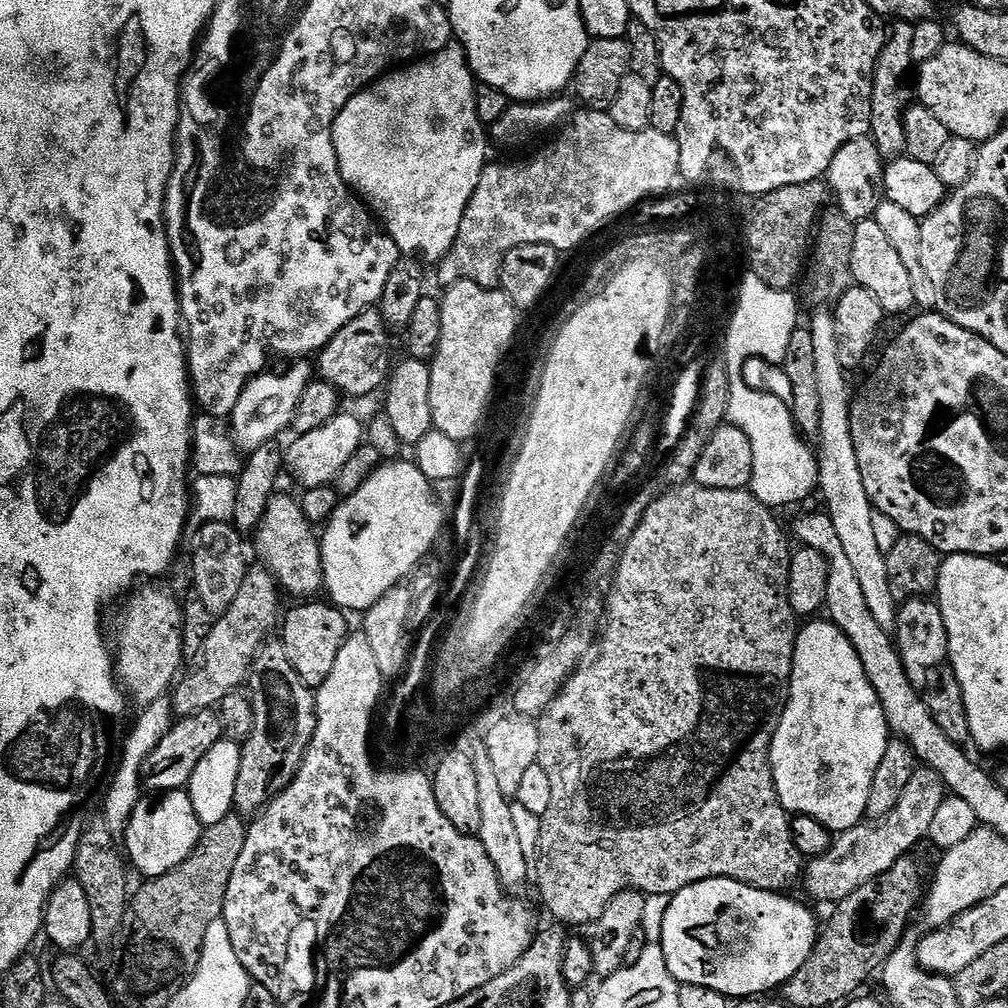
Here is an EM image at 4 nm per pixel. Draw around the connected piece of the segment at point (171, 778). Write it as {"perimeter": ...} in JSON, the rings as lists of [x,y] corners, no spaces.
{"perimeter":[[[219,711],[179,717],[166,734],[166,738],[162,738],[158,746],[154,746],[154,754],[146,758],[143,787],[153,788],[156,794],[187,789],[194,770],[198,770],[198,762],[202,762],[202,758],[206,758],[206,754],[210,754],[210,750],[214,750],[214,746],[218,746],[222,739],[225,739],[225,735]]]}

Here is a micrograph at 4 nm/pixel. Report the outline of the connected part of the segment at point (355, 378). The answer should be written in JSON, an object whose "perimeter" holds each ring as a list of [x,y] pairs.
{"perimeter":[[[379,307],[367,308],[354,322],[346,322],[334,338],[325,348],[318,353],[320,368],[318,364],[319,379],[324,380],[330,386],[334,386],[337,392],[348,396],[368,396],[385,387],[390,379],[390,373],[394,367],[392,360],[392,348],[388,345],[390,329]]]}

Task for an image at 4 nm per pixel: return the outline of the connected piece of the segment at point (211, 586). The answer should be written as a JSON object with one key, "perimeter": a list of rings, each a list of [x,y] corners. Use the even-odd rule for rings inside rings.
{"perimeter":[[[208,523],[199,527],[198,544],[192,560],[194,593],[215,617],[221,616],[233,605],[242,588],[242,581],[250,567],[246,562],[244,536],[231,523]]]}

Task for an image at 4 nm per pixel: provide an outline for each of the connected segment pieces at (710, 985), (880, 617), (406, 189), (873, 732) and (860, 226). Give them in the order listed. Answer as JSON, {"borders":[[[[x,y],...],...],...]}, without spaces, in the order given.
{"borders":[[[[703,880],[677,892],[672,897],[669,910],[666,912],[665,922],[662,923],[662,938],[659,943],[660,949],[666,954],[666,966],[670,966],[670,974],[676,979],[676,983],[706,986],[706,990],[718,990],[718,994],[729,998],[760,998],[768,994],[764,992],[770,991],[771,988],[779,989],[790,978],[794,978],[794,974],[798,974],[798,970],[802,970],[802,962],[806,962],[806,958],[810,958],[812,947],[816,944],[818,924],[816,928],[816,920],[806,905],[799,904],[798,901],[791,900],[790,897],[791,895],[779,892],[763,892],[733,880]]],[[[820,310],[810,321],[814,338],[814,362],[818,373],[818,396],[820,410],[820,448],[818,463],[820,465],[819,495],[824,495],[823,507],[830,522],[834,522],[834,531],[842,542],[842,547],[858,577],[862,595],[866,597],[866,606],[878,626],[889,634],[896,630],[896,609],[898,601],[890,594],[890,574],[886,571],[886,553],[877,545],[873,531],[873,517],[876,509],[872,507],[866,494],[866,485],[862,482],[862,470],[858,467],[858,450],[854,450],[854,438],[850,430],[853,393],[848,393],[849,373],[838,362],[838,338],[834,331],[832,312]]],[[[453,42],[447,48],[397,67],[369,84],[346,102],[332,127],[332,141],[342,178],[357,196],[370,201],[371,211],[382,221],[384,231],[405,257],[439,262],[448,255],[458,238],[462,214],[466,214],[478,178],[482,178],[482,170],[490,160],[490,136],[474,106],[477,83],[463,48]]],[[[816,618],[805,624],[808,625],[805,628],[803,625],[796,634],[788,705],[772,739],[774,786],[780,805],[789,813],[818,818],[822,826],[839,834],[858,826],[867,817],[866,802],[870,802],[874,770],[878,770],[882,754],[886,754],[890,729],[882,702],[878,702],[878,694],[874,694],[874,686],[870,686],[870,678],[866,678],[862,658],[858,658],[850,638],[827,618]]],[[[874,218],[855,221],[850,270],[855,287],[870,290],[870,294],[878,298],[878,306],[882,306],[882,310],[889,317],[907,317],[913,311],[911,308],[917,307],[918,301],[914,294],[914,282],[910,279],[910,270],[906,270],[898,250],[894,250],[890,238],[886,238],[882,226],[878,226]]]]}

